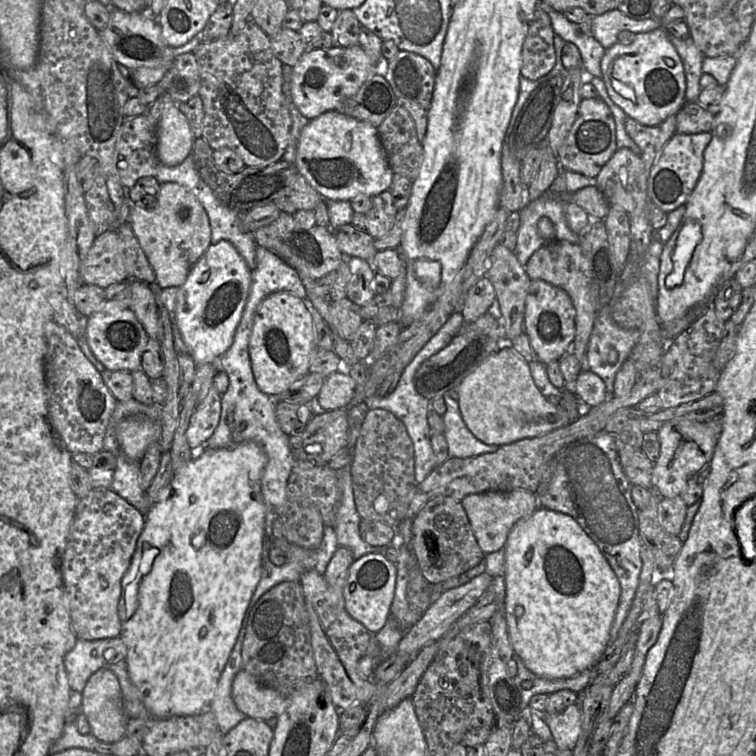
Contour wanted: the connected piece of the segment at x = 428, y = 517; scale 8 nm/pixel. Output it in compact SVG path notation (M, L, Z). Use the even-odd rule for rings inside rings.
M436 496L417 513L412 524L412 548L423 577L432 586L459 577L478 565L485 554L480 549L461 504L449 496Z

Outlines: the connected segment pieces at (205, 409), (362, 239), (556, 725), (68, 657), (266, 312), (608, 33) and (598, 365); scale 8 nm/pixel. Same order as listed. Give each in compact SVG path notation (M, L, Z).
M214 385L192 415L186 438L191 449L204 443L216 430L221 415L221 395Z
M351 223L337 227L333 232L340 250L346 257L359 257L371 261L377 253L375 239Z
M580 703L570 705L559 714L541 716L552 732L555 746L560 750L573 750L582 732Z
M113 638L76 640L73 648L64 657L71 690L82 693L91 675L107 665L104 653L112 648L111 639Z
M280 291L261 302L254 317L249 355L255 382L263 393L280 394L310 373L309 365L315 348L313 315L302 299Z
M613 9L593 17L592 35L605 49L608 49L618 42L618 34L621 31L628 30L637 34L651 32L658 27L660 22L655 18L636 20L618 9Z
M611 306L601 308L595 317L588 347L586 349L589 370L597 374L605 383L608 397L612 396L616 373L635 346L639 333L618 326L610 314Z

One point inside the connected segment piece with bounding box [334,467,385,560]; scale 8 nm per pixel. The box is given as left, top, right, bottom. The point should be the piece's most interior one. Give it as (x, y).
(347, 521)

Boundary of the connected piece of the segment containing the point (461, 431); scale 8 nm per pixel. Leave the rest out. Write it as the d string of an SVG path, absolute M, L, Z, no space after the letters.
M444 393L442 397L446 404L446 412L442 418L445 424L444 436L448 445L449 457L475 457L485 453L493 453L500 447L485 444L477 439L464 422L458 401L447 393Z

